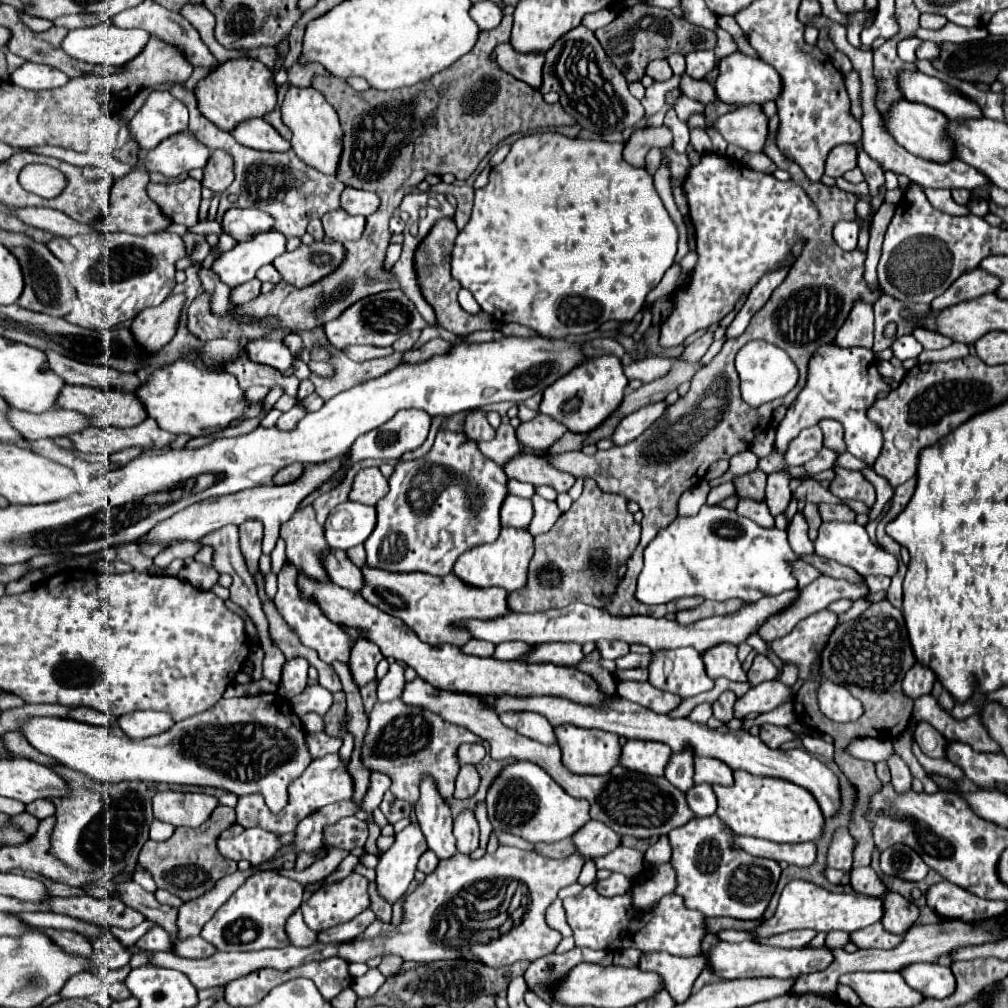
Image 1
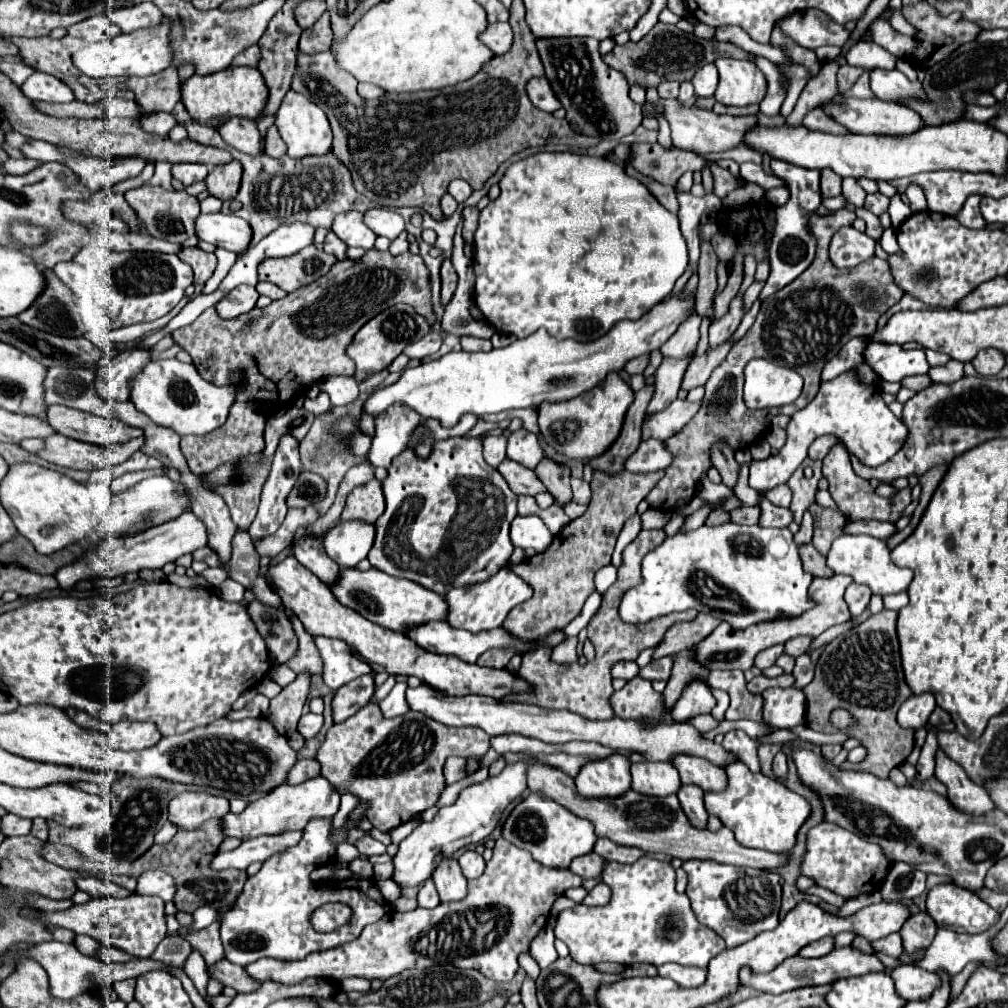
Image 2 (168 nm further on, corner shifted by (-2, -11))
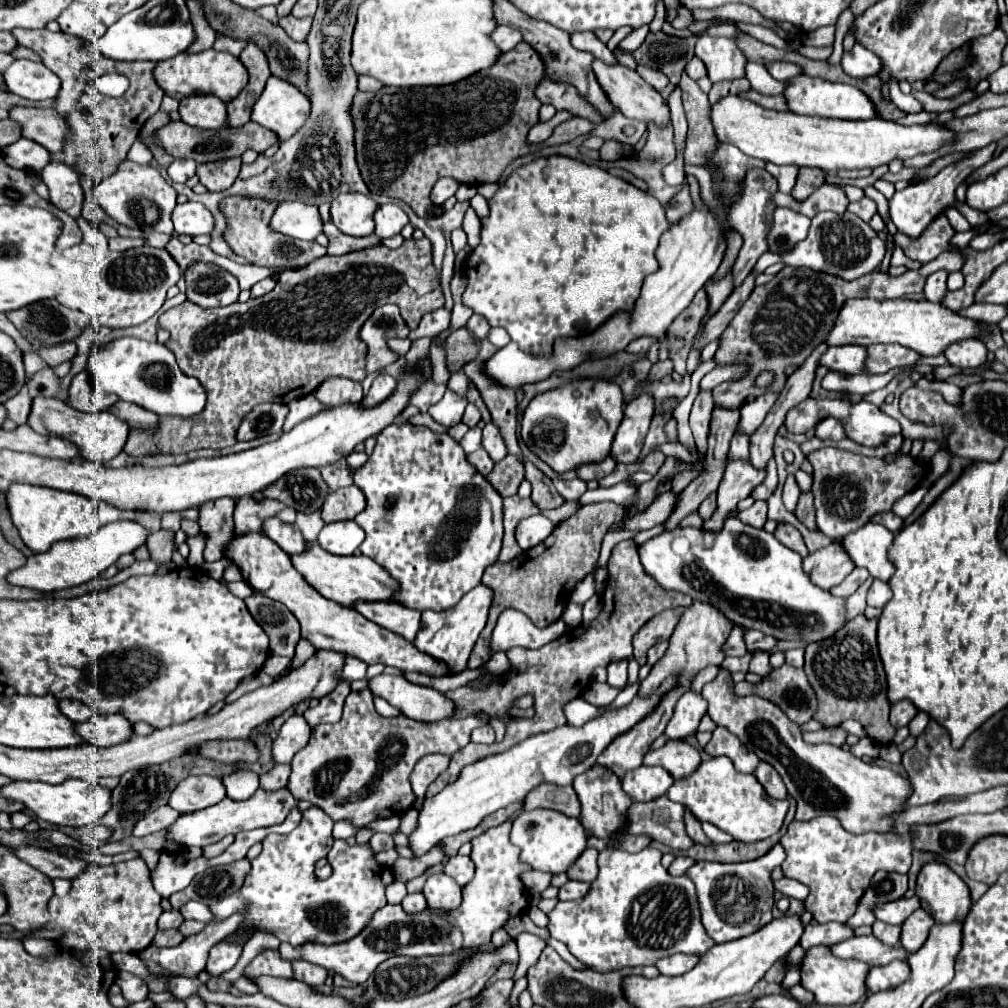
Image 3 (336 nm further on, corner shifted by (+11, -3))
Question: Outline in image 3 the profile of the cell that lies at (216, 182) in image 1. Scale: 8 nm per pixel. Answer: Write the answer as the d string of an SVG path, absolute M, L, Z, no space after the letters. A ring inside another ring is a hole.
M228 158L228 160L218 160L210 164L200 164L198 166L198 178L208 190L224 190L232 186L232 182L238 178L240 172L240 158Z

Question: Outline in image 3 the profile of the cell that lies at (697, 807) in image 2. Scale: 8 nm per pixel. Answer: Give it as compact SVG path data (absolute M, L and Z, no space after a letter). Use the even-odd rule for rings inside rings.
M686 810L684 822L686 822L686 832L688 832L688 836L690 836L696 844L712 846L712 840L710 840L710 838L706 838L706 834L704 834L704 832L702 832L702 828L700 828L700 822L690 814L690 810Z

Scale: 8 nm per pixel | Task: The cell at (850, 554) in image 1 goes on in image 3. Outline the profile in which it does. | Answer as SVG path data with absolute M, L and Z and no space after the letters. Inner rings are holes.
M866 524L856 532L850 532L842 538L846 552L852 562L860 568L866 568L870 576L888 582L894 574L894 566L888 558L888 550L894 542L894 534L880 524Z

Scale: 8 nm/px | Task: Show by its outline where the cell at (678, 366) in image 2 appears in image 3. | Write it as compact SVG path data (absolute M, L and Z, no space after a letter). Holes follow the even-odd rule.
M642 394L640 398L632 400L626 406L624 420L618 428L618 434L612 442L612 452L610 452L616 464L632 464L638 460L652 414L654 414L654 400L650 394Z

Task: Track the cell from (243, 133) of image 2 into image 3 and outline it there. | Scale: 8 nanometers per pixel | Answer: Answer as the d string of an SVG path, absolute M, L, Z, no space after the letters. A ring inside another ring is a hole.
M196 94L196 96L182 98L178 112L182 116L182 122L204 130L216 130L228 124L226 104L212 94L210 96Z

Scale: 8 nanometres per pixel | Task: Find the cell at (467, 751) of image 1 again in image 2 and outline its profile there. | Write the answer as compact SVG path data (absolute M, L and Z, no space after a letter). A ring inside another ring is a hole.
M449 758L447 764L445 764L445 780L447 784L453 784L453 782L459 782L467 776L467 760L465 758Z

